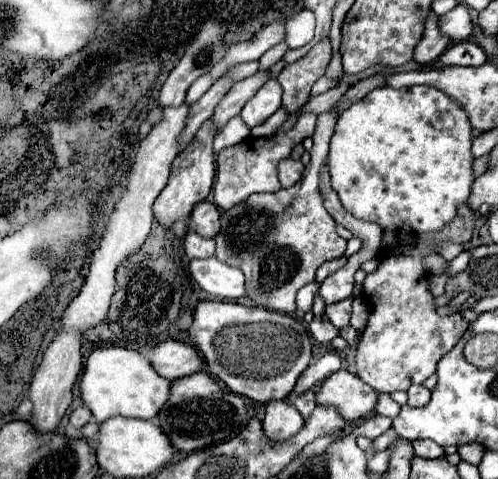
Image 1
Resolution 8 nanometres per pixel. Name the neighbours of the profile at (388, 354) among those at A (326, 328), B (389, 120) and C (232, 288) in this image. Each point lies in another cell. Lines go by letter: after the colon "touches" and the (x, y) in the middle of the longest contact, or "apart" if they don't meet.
A: apart
B: touches (446, 224)
C: apart

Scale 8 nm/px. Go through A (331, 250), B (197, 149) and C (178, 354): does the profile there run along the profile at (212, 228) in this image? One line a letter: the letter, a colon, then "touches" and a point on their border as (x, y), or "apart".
A: touches (220, 224)
B: touches (193, 209)
C: apart

